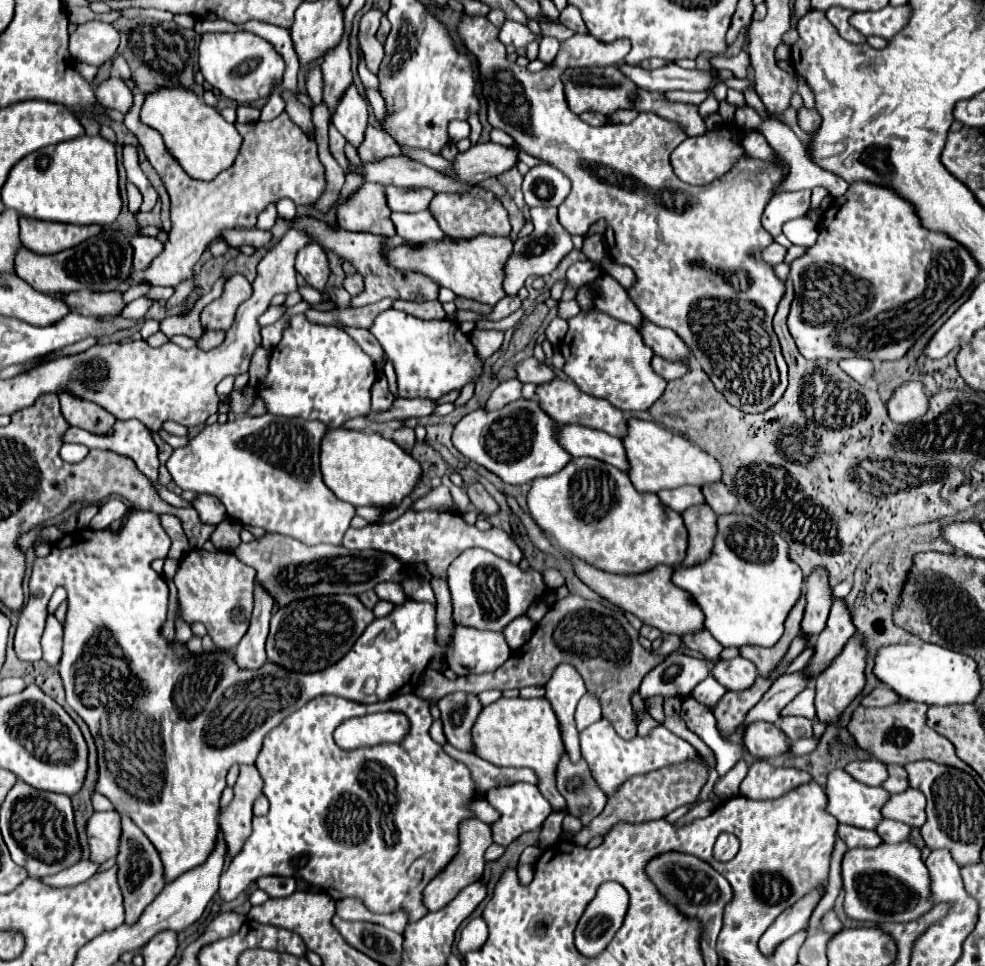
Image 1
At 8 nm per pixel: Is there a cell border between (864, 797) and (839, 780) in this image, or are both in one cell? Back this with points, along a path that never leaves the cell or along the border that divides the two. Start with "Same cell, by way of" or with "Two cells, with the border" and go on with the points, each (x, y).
Same cell, by way of (841, 790)

